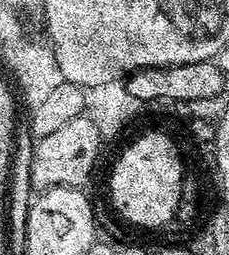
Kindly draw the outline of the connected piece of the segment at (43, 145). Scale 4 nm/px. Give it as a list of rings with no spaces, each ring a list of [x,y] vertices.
[[[85,115],[70,119],[58,127],[58,131],[50,131],[50,135],[35,138],[30,159],[29,183],[36,191],[45,189],[78,189],[87,186],[88,176],[100,157],[102,140],[96,127]]]

